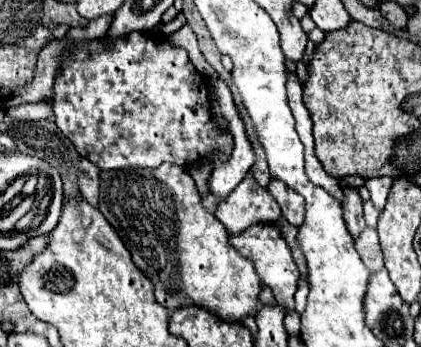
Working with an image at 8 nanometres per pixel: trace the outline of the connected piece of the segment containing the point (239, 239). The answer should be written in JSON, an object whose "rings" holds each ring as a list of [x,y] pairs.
{"rings":[[[259,223],[251,229],[245,229],[239,235],[231,235],[229,243],[245,257],[253,263],[257,275],[261,277],[261,281],[265,285],[269,285],[273,289],[273,295],[277,299],[277,303],[281,303],[287,311],[293,311],[293,295],[297,291],[297,281],[299,281],[299,271],[297,265],[291,257],[291,249],[287,247],[285,239],[281,237],[279,229],[271,223]]]}

